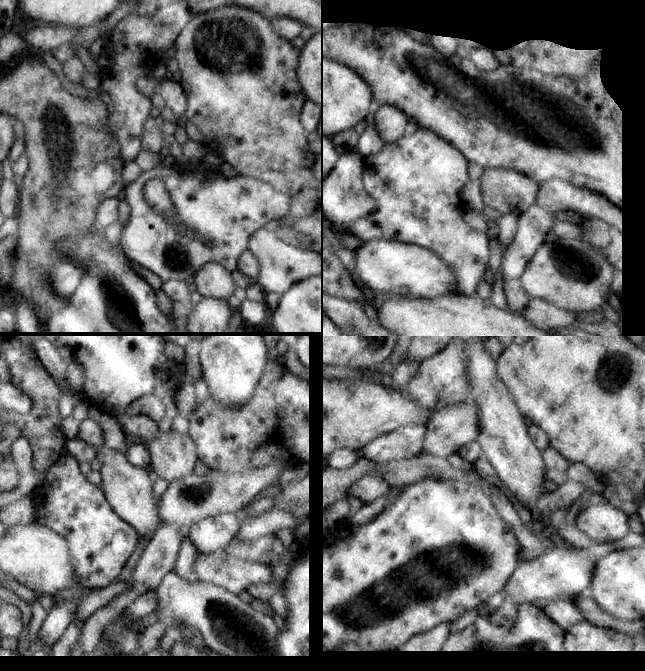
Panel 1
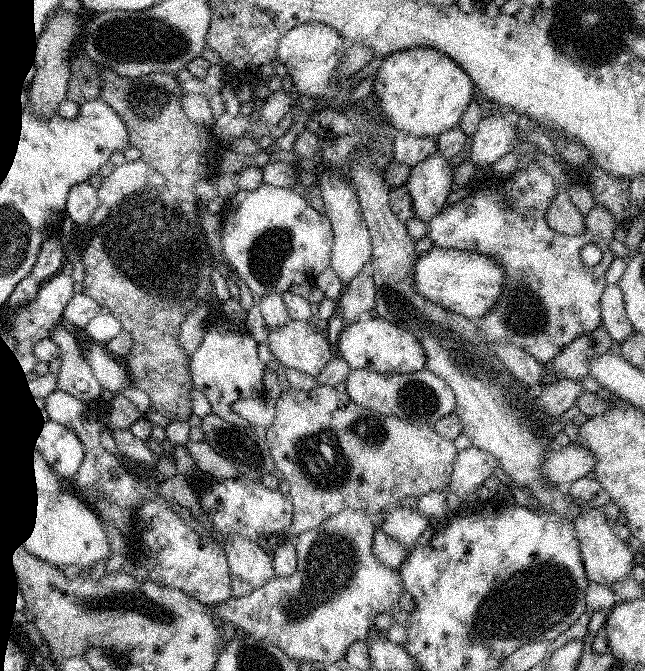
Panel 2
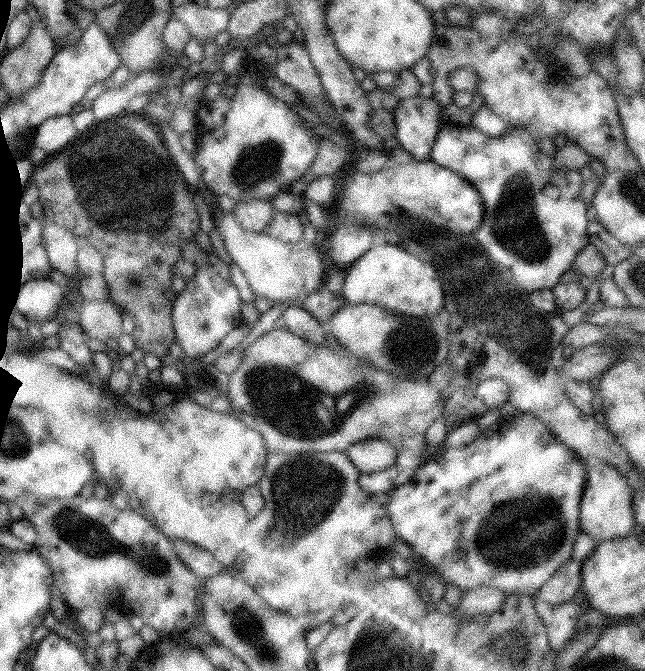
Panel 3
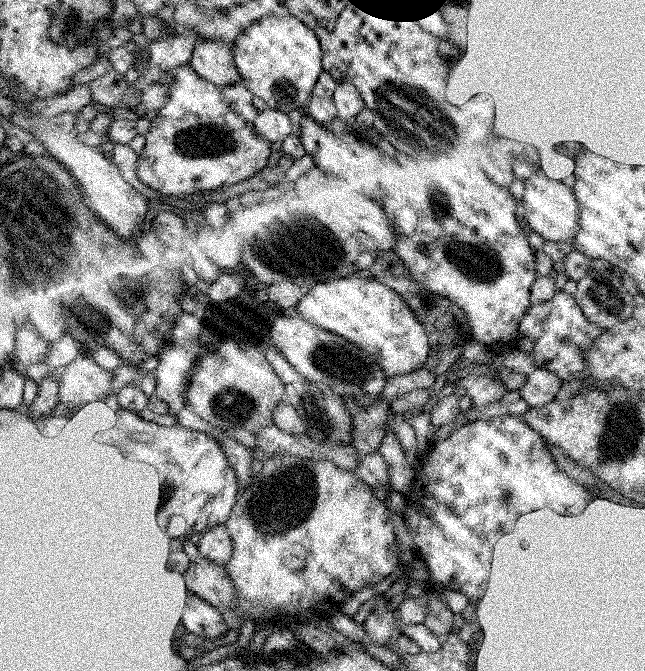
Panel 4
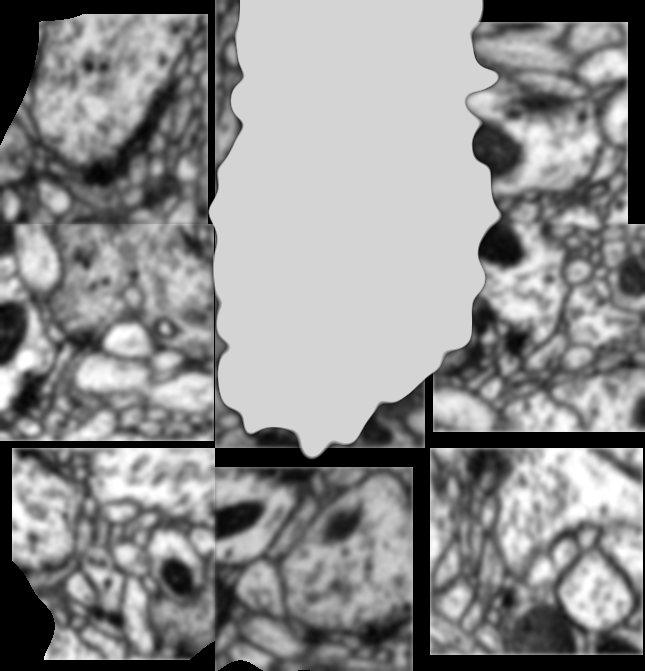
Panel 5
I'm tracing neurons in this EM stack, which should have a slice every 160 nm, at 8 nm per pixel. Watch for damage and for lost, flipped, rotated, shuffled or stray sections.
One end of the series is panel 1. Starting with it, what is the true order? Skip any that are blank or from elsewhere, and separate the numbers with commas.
1, 2, 3, 4, 5

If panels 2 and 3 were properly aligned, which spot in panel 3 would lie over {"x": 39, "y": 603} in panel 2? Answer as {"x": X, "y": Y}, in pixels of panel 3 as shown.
{"x": 48, "y": 538}

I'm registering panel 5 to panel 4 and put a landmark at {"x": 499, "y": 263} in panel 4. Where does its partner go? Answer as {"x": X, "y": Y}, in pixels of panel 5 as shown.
{"x": 537, "y": 256}

